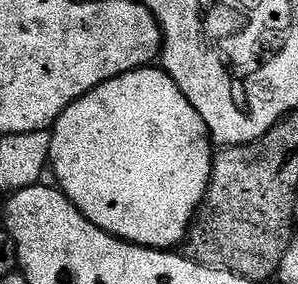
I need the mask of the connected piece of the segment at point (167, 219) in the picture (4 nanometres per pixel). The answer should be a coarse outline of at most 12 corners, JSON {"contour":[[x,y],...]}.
{"contour":[[158,66],[96,86],[50,132],[88,222],[174,250],[215,155]]}

